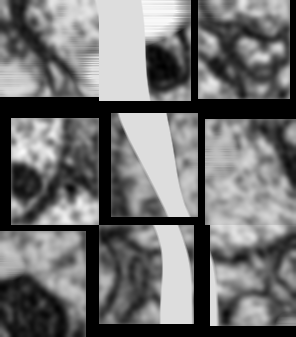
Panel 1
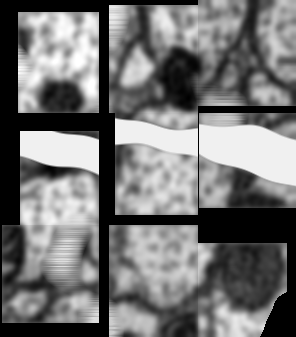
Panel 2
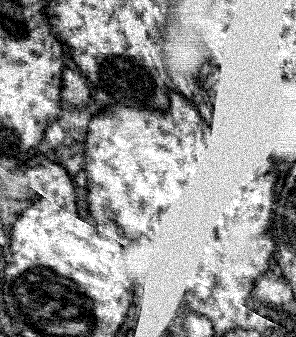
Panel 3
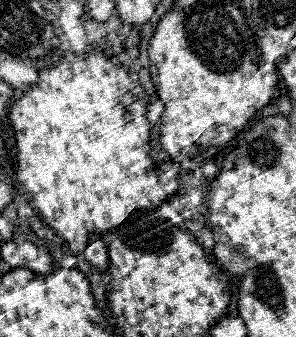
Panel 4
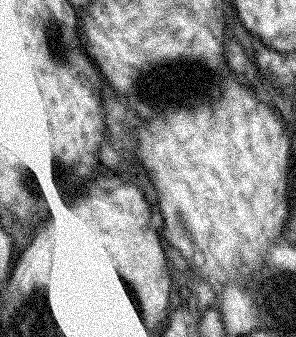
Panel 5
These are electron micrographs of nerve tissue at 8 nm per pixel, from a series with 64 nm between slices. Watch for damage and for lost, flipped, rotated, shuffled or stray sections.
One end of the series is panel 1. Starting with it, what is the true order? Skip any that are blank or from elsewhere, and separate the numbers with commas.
1, 4, 5, 3, 2

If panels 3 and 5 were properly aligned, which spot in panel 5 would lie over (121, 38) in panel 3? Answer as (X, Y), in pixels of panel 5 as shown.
(177, 46)

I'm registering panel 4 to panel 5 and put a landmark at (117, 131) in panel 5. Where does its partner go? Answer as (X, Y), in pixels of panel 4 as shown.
(191, 188)

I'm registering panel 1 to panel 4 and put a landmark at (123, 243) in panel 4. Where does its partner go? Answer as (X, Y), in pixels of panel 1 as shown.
(175, 60)

